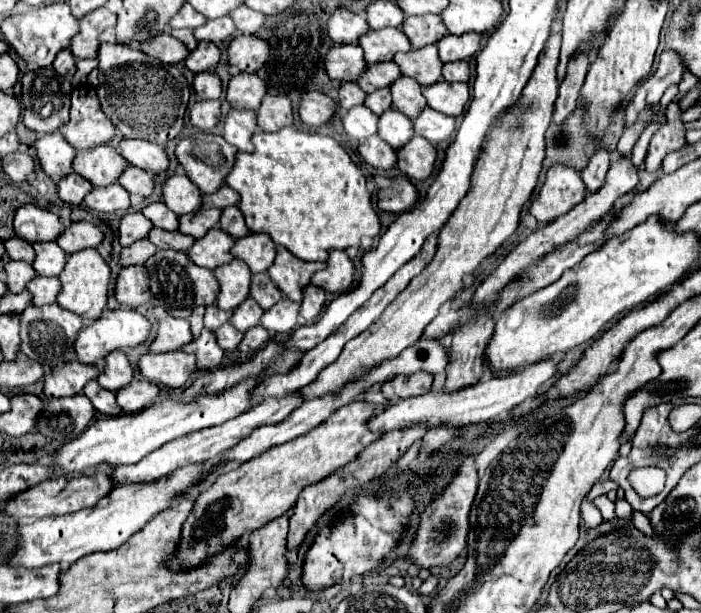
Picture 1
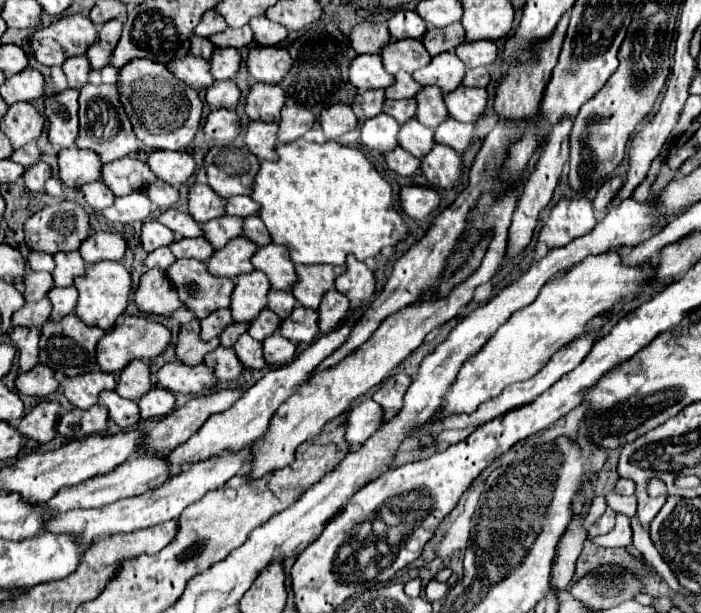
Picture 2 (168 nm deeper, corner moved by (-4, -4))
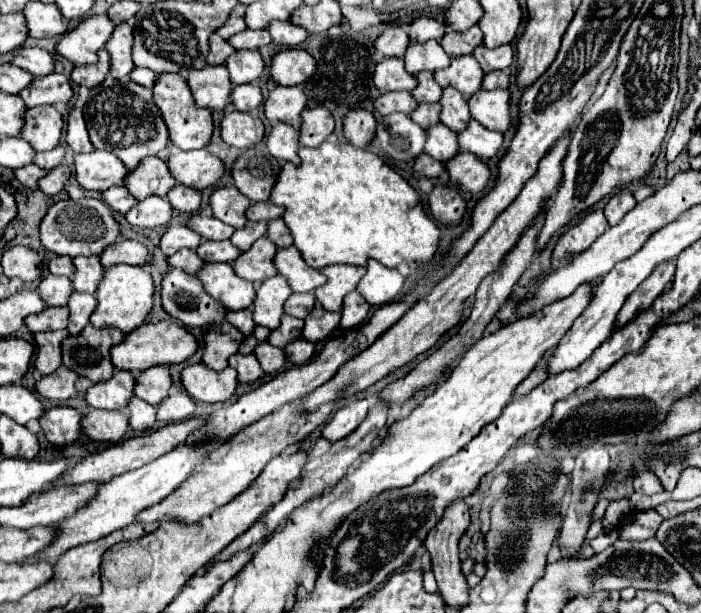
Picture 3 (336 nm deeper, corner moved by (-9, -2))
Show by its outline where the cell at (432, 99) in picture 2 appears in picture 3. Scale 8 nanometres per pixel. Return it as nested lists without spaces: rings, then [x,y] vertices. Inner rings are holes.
[[[447,87],[443,89],[443,111],[441,111],[441,123],[451,127],[455,133],[463,131],[467,127],[467,121],[471,119],[467,99],[461,95],[461,91]]]

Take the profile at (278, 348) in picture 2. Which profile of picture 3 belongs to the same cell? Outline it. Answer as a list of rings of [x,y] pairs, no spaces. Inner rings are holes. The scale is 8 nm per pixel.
[[[307,339],[293,341],[293,343],[287,345],[287,349],[285,349],[287,361],[289,361],[289,365],[293,365],[293,367],[299,367],[299,365],[305,365],[307,361],[311,361],[311,359],[313,359],[311,353],[315,353],[315,345],[313,345],[313,351],[311,351],[311,341],[307,341]]]

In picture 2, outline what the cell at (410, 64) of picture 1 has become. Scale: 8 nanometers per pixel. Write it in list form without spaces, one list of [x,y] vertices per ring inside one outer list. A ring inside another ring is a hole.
[[[442,53],[432,57],[432,61],[426,67],[420,67],[412,73],[412,77],[420,85],[436,85],[444,93],[454,91],[464,75],[466,67],[454,53]]]

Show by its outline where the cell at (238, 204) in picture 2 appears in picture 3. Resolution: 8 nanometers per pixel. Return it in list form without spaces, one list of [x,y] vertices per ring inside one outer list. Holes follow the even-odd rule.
[[[263,201],[263,203],[253,203],[251,209],[247,209],[247,219],[249,221],[271,221],[277,217],[283,217],[285,209],[279,205],[273,205],[271,201]]]

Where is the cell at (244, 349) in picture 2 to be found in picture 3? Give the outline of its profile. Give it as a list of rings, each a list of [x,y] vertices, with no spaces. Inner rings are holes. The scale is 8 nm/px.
[[[263,343],[259,345],[259,349],[255,349],[255,355],[259,357],[259,363],[263,367],[265,373],[273,375],[277,371],[281,371],[281,367],[287,363],[287,357],[285,357],[285,351],[279,349],[279,347],[273,347],[271,343]]]

